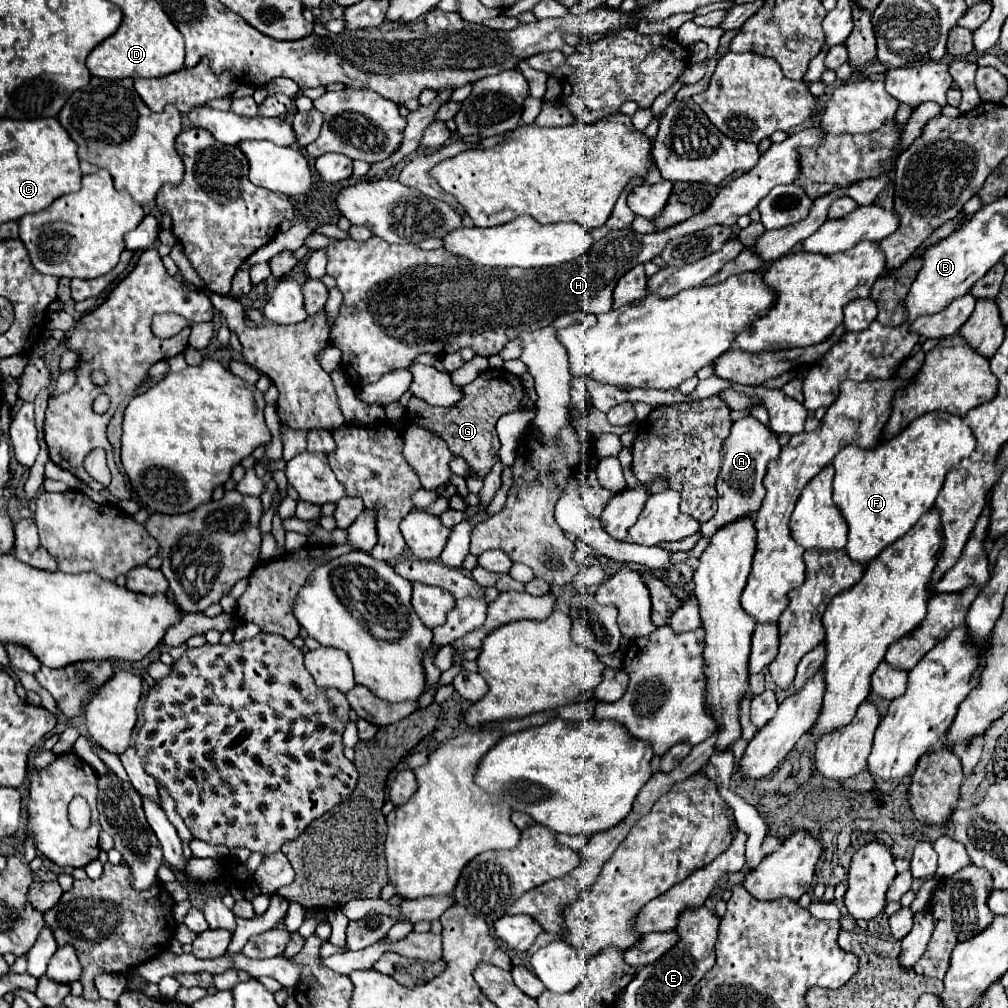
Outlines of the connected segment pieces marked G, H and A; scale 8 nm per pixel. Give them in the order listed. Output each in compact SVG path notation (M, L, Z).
M487 369L473 383L465 385L463 389L465 389L465 397L457 405L447 407L447 409L433 407L433 405L421 401L419 397L411 397L407 403L407 409L405 409L405 417L411 425L421 425L423 429L429 429L435 435L439 435L441 439L445 439L445 443L449 445L449 451L467 461L471 475L485 479L487 473L491 471L491 467L499 461L501 443L497 439L495 423L501 415L519 409L517 405L521 405L525 387L517 375L513 375L505 369Z
M815 127L791 135L783 143L773 143L769 151L761 155L757 167L723 187L703 213L685 223L681 221L681 225L673 225L673 229L649 235L627 235L627 229L609 231L607 237L589 247L589 253L557 267L489 269L473 265L469 259L457 257L445 249L423 251L413 243L391 245L379 237L367 241L337 241L325 249L329 257L327 273L335 277L337 289L343 293L329 343L341 349L343 371L351 385L361 389L363 385L375 383L385 373L407 367L421 353L443 357L471 347L477 355L491 357L501 353L519 333L547 327L565 313L607 313L611 311L611 293L617 281L633 269L633 265L657 257L673 237L697 233L711 225L735 225L737 219L749 215L775 185L793 183L797 179L799 159L795 147L819 147L823 135L825 133Z
M745 417L733 423L731 433L721 447L721 471L715 481L719 509L711 521L701 525L703 537L711 537L717 529L721 529L721 525L729 525L741 517L751 517L759 511L765 495L763 477L767 473L767 463L777 457L779 457L777 435L769 431L763 423L759 423L755 417Z

